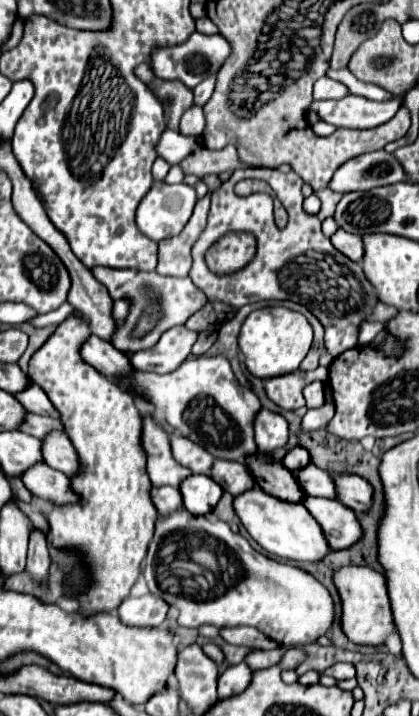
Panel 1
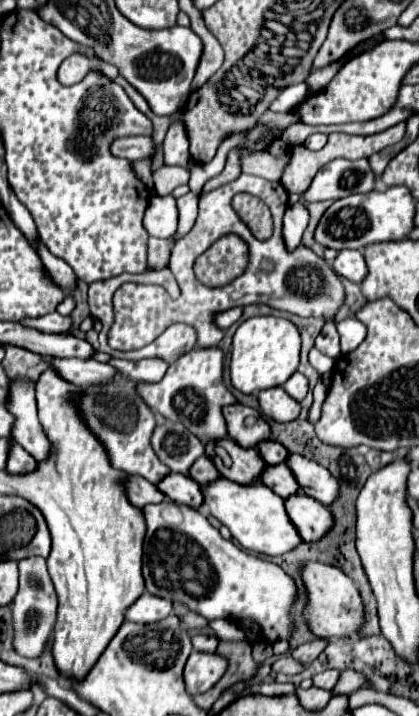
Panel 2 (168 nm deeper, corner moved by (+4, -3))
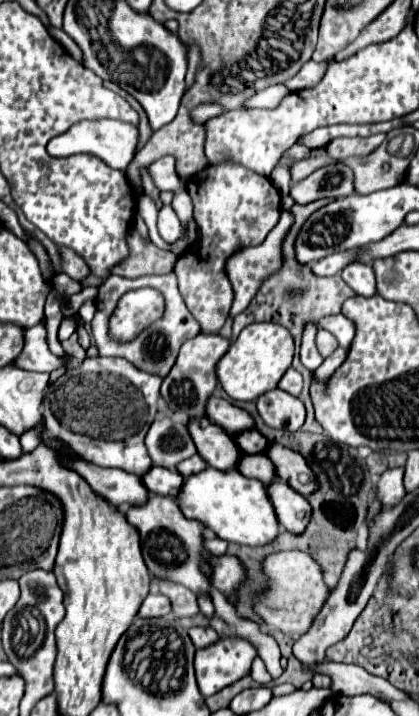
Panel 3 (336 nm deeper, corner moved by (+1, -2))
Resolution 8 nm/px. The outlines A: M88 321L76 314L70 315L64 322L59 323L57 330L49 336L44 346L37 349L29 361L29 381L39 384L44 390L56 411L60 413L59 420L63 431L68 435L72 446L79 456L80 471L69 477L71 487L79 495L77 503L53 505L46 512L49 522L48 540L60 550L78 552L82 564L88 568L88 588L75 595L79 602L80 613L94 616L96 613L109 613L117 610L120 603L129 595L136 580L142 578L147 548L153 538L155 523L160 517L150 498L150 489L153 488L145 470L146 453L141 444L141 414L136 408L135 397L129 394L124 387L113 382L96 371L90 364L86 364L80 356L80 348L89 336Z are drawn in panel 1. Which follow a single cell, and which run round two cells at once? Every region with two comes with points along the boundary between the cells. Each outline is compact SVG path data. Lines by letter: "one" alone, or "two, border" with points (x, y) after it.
A: one

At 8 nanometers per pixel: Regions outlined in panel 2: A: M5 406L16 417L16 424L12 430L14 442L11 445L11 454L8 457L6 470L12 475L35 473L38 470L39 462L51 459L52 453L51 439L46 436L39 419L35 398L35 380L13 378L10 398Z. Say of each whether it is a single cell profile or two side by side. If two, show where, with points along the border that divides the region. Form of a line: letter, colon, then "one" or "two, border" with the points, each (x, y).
A: two, border (14, 442), (16, 441), (20, 444), (38, 462)

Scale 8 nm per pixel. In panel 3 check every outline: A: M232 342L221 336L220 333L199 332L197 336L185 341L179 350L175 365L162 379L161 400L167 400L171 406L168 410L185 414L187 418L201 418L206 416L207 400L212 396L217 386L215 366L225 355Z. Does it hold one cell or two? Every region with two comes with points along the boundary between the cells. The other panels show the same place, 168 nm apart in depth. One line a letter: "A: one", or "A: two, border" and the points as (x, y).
A: one

